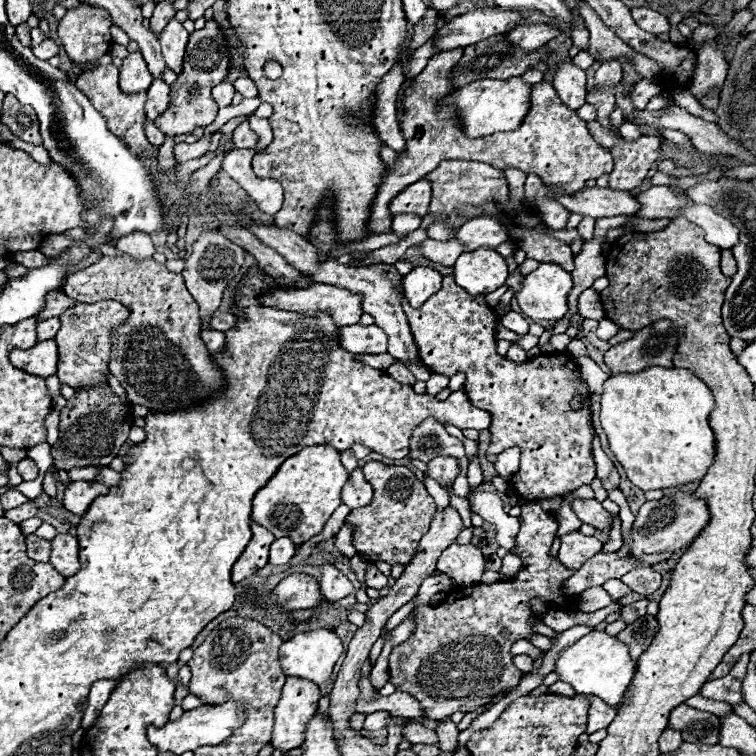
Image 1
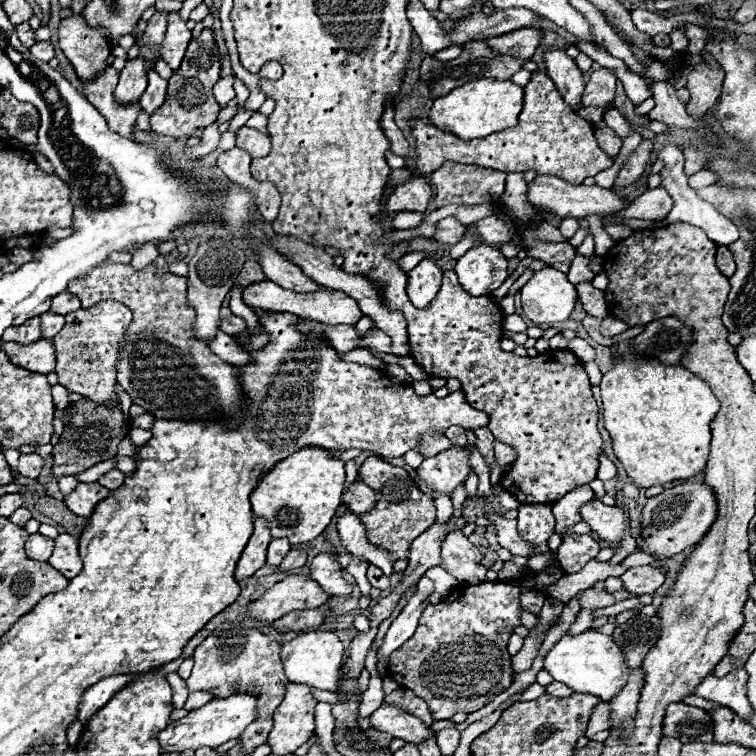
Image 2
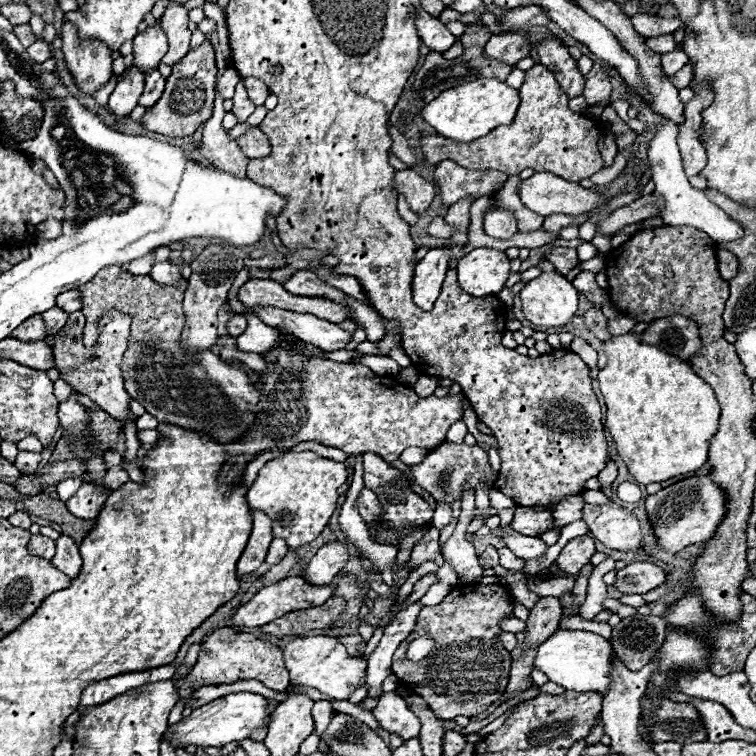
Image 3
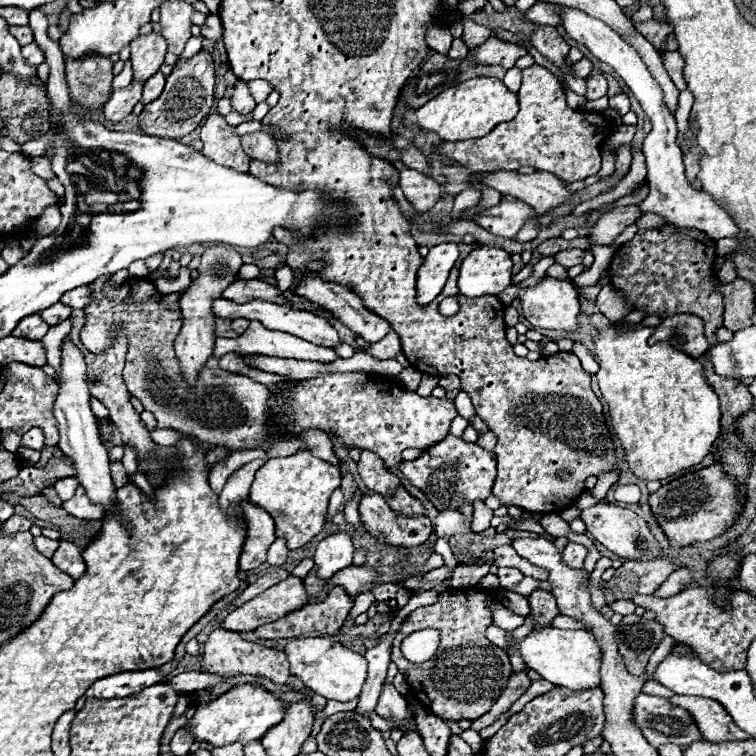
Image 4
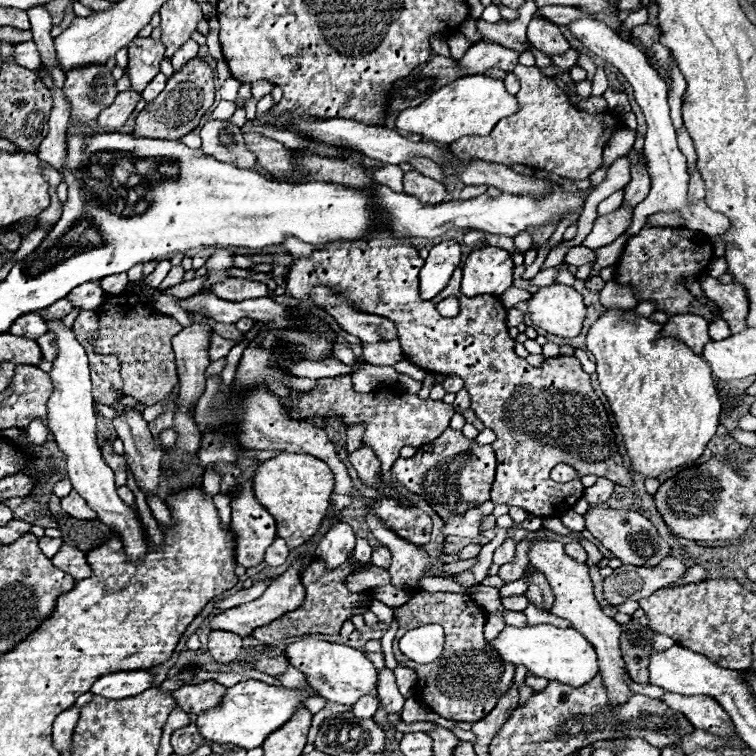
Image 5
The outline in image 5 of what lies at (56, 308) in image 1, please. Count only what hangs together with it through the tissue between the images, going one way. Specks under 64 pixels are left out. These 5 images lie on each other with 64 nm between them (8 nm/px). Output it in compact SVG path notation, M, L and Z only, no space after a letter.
M88 282L88 284L80 284L80 288L74 288L68 296L68 300L72 300L72 306L82 308L82 310L94 310L96 306L100 306L104 302L104 290L100 288L100 282Z

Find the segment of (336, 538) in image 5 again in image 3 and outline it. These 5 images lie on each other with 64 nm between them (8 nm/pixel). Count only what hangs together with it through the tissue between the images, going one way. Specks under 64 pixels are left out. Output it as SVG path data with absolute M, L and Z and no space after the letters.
M330 542L326 546L322 546L316 556L310 560L308 568L306 568L306 580L314 582L314 584L332 584L332 580L336 578L336 574L344 568L344 564L348 562L350 554L346 550L346 544L340 542Z

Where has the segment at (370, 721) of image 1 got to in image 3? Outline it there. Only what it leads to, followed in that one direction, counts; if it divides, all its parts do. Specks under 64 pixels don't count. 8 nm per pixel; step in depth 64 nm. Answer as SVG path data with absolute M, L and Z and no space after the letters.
M394 692L382 694L378 706L374 708L374 716L382 730L390 734L398 734L402 740L420 738L420 720L408 710L404 700Z

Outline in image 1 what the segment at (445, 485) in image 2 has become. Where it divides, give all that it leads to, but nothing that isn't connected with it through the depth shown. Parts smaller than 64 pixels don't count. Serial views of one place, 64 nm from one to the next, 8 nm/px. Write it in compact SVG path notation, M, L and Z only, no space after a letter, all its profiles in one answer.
M438 456L428 462L426 474L432 476L434 480L438 480L438 484L454 482L454 478L458 476L458 460L452 456Z

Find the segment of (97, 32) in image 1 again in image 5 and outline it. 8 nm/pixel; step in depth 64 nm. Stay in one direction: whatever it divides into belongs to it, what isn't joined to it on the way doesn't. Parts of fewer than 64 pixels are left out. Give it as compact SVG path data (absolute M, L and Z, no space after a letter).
M90 64L88 68L66 72L64 94L72 104L72 122L90 124L96 120L116 96L114 82L106 64Z

